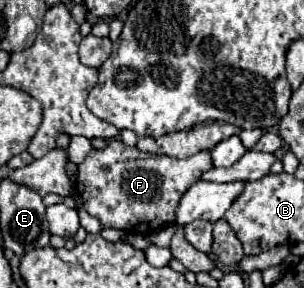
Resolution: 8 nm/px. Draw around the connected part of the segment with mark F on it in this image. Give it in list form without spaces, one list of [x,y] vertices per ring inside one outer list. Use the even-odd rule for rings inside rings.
[[[111,139],[105,149],[93,149],[79,165],[77,193],[85,201],[87,213],[97,217],[103,227],[147,235],[175,221],[175,207],[181,193],[185,193],[185,189],[211,167],[209,151],[199,151],[185,159],[173,159],[167,155],[149,155],[137,147],[125,145],[121,139]]]

